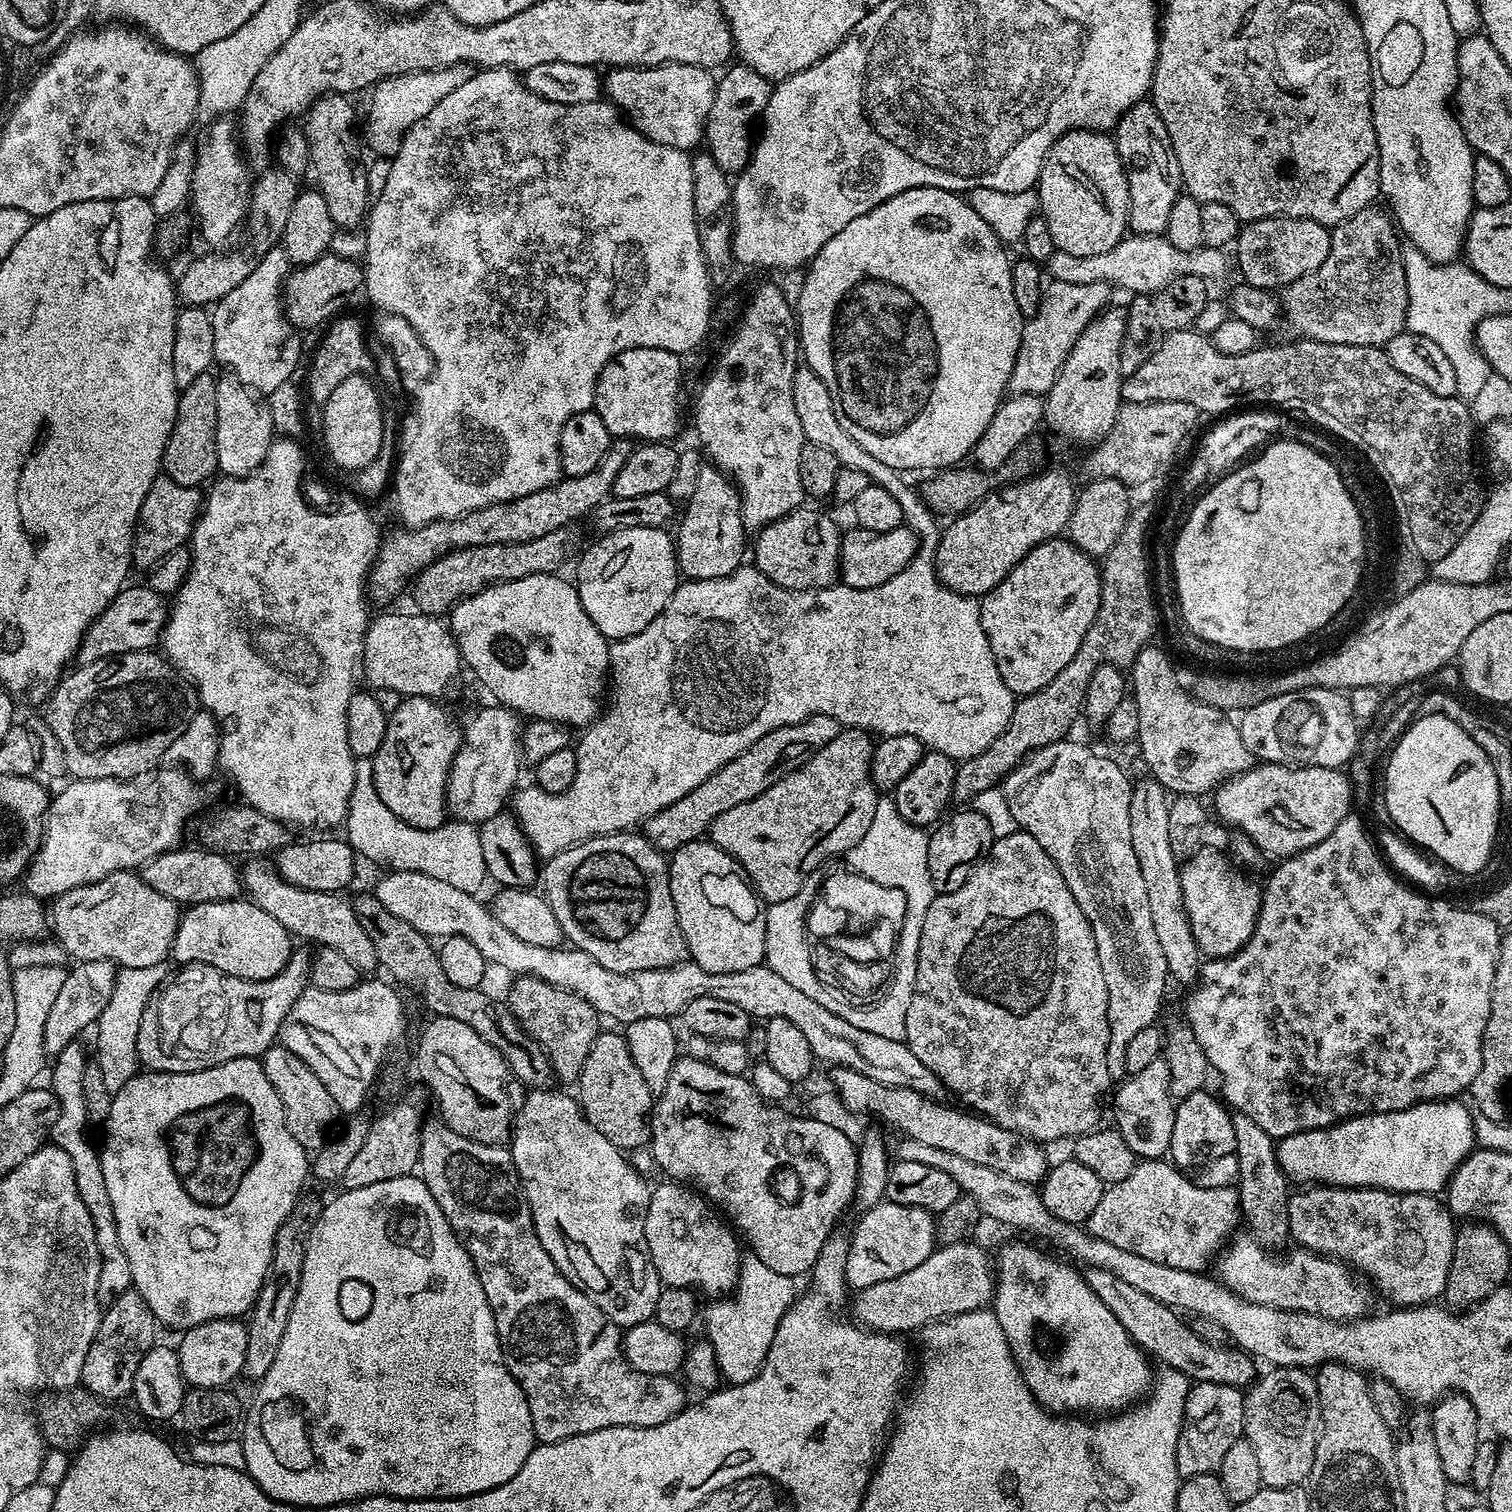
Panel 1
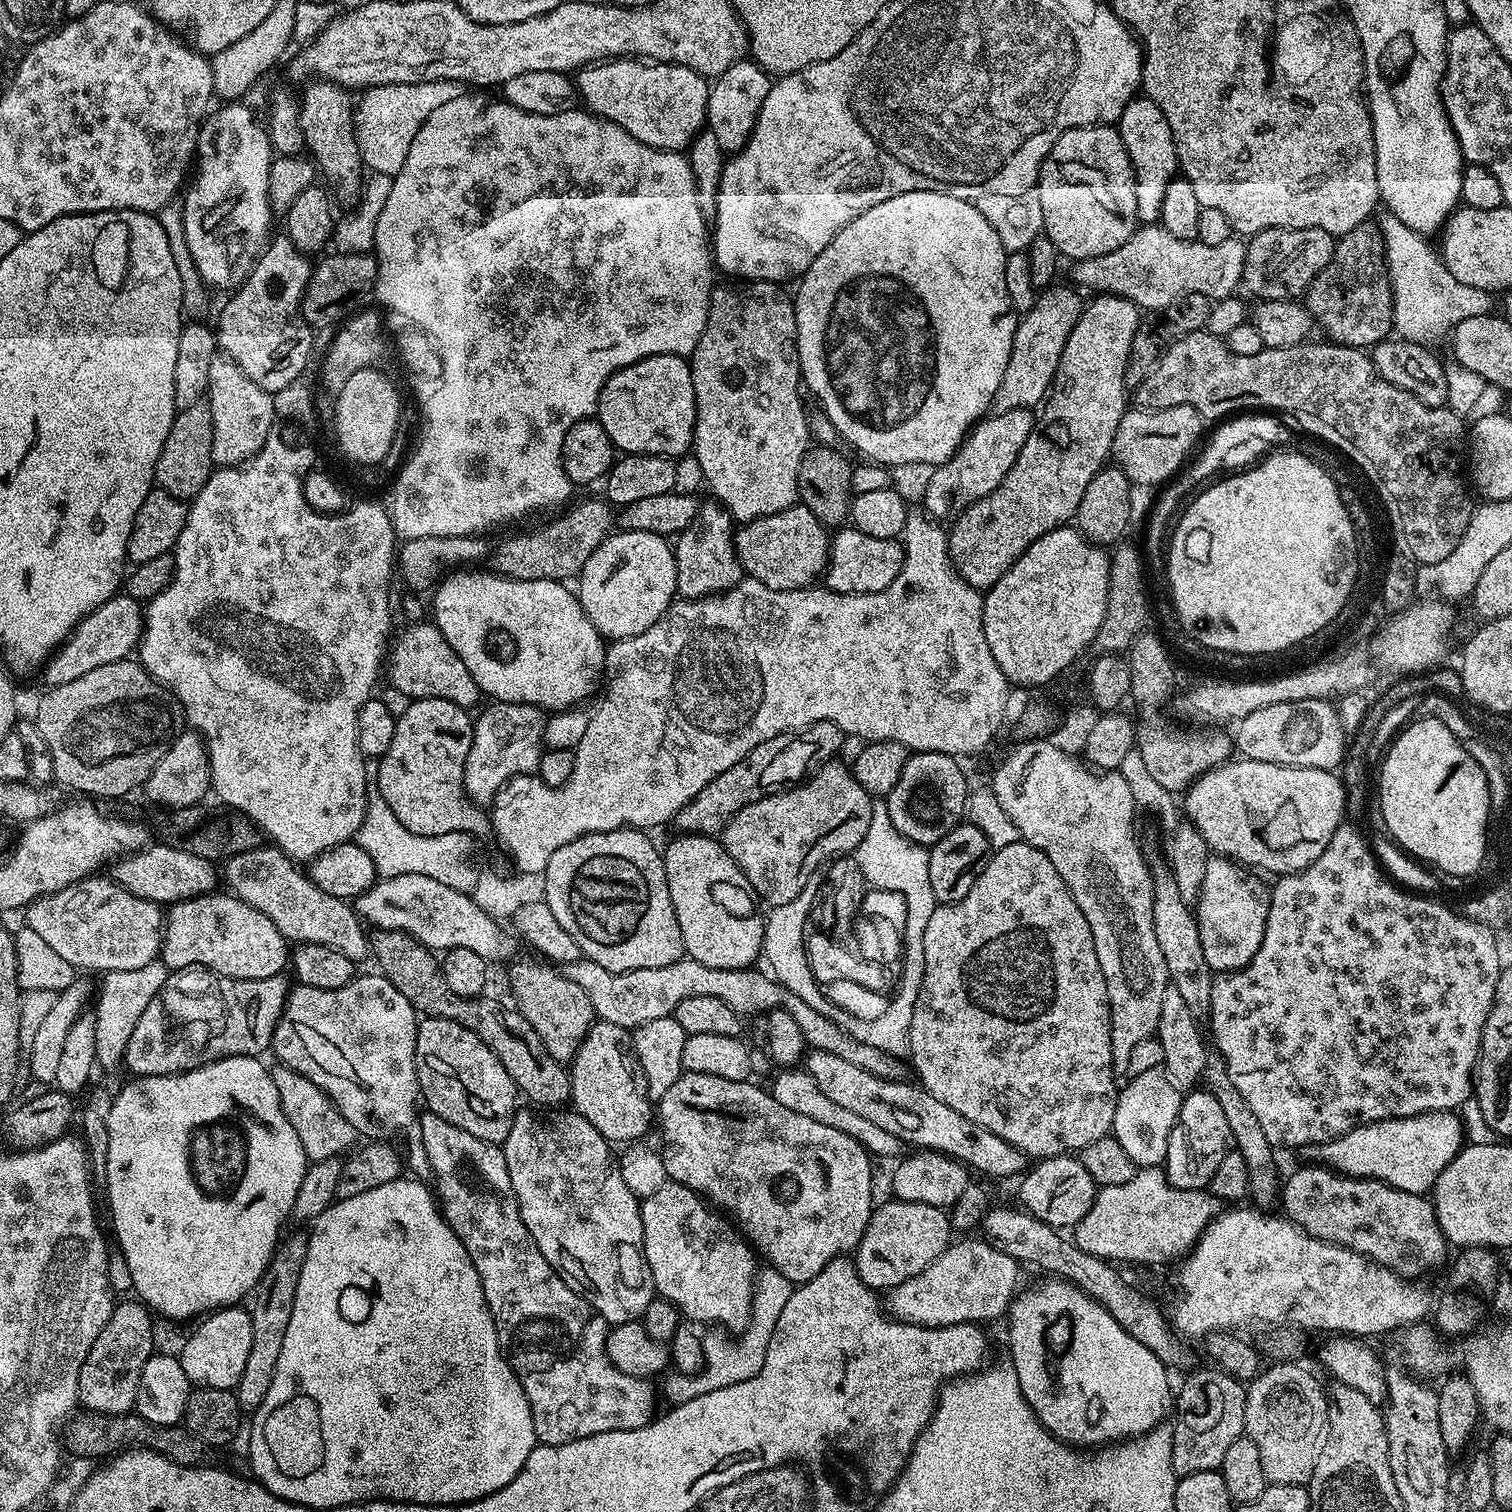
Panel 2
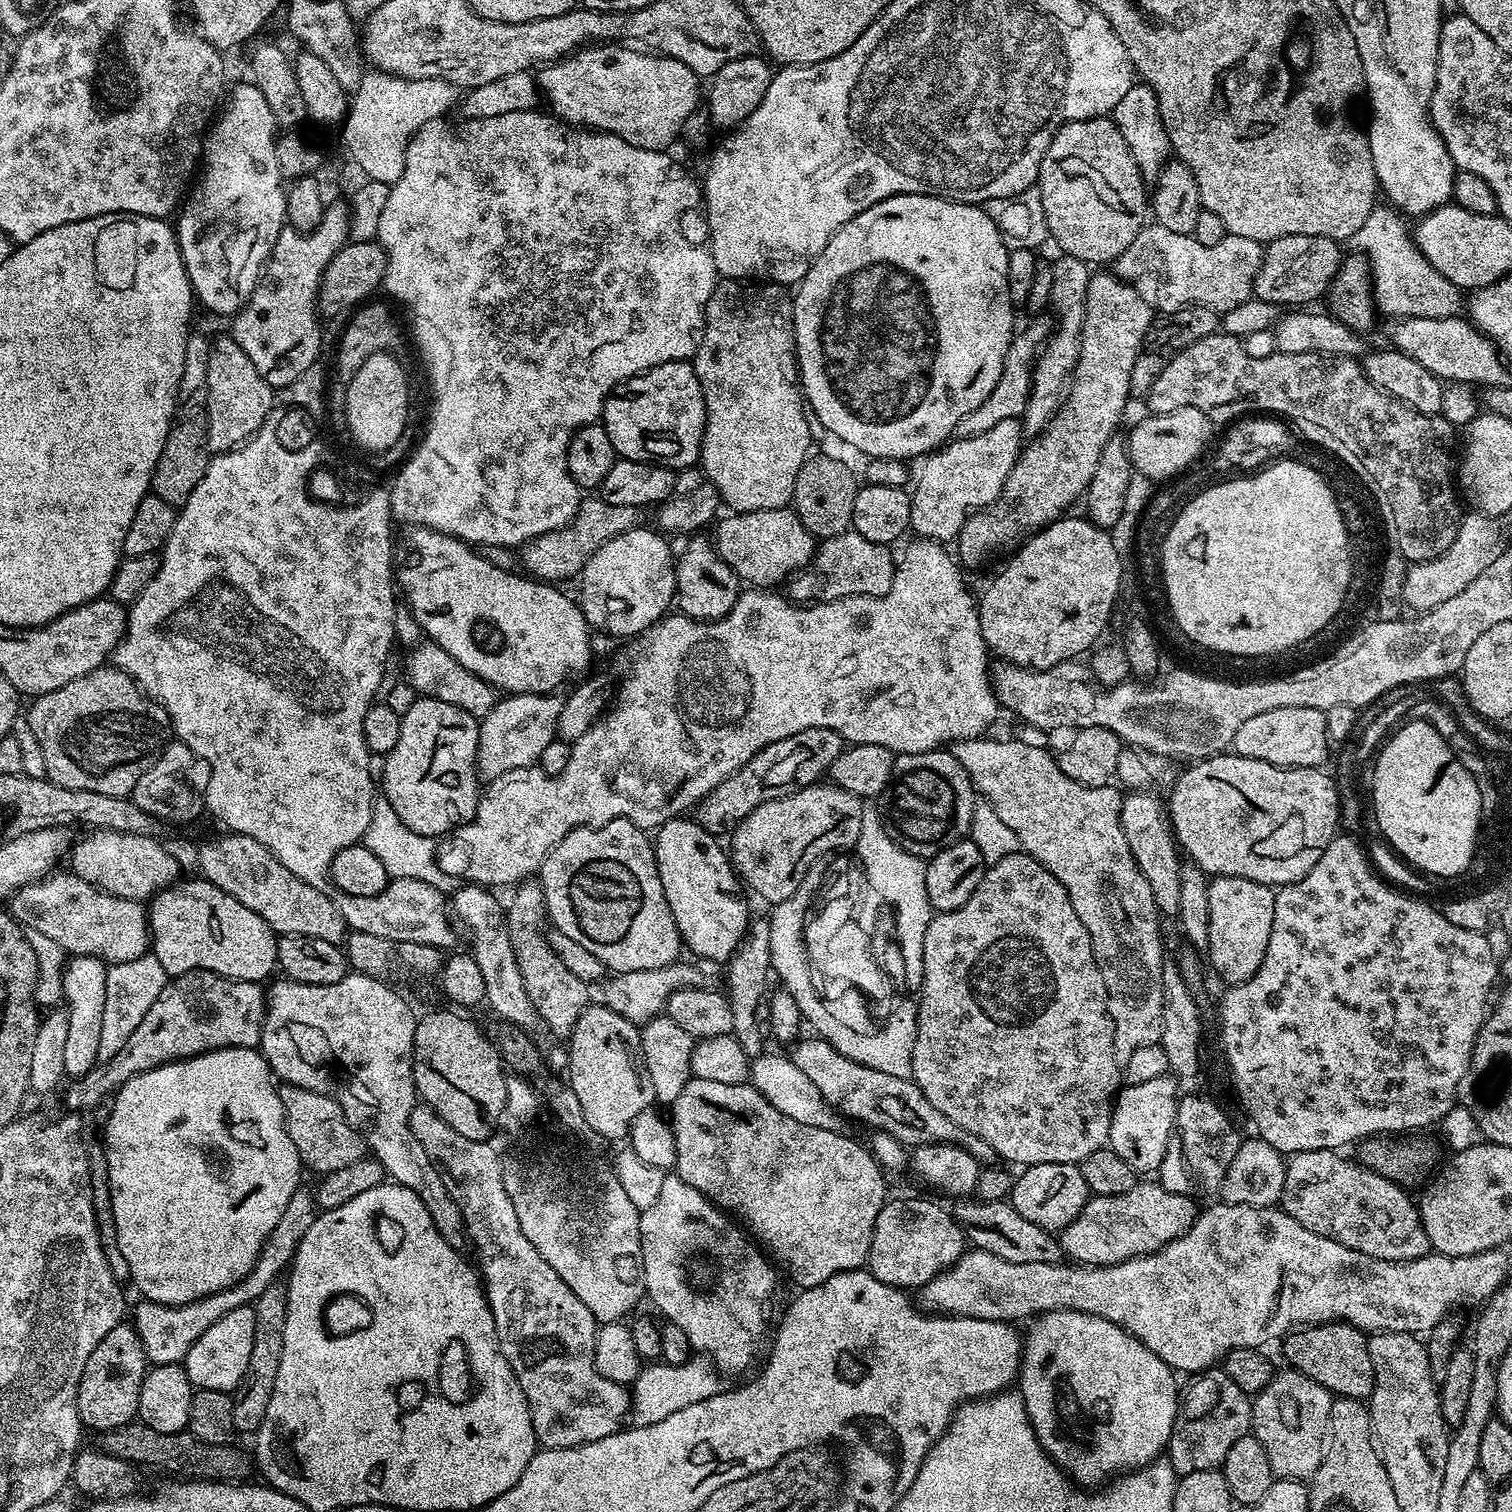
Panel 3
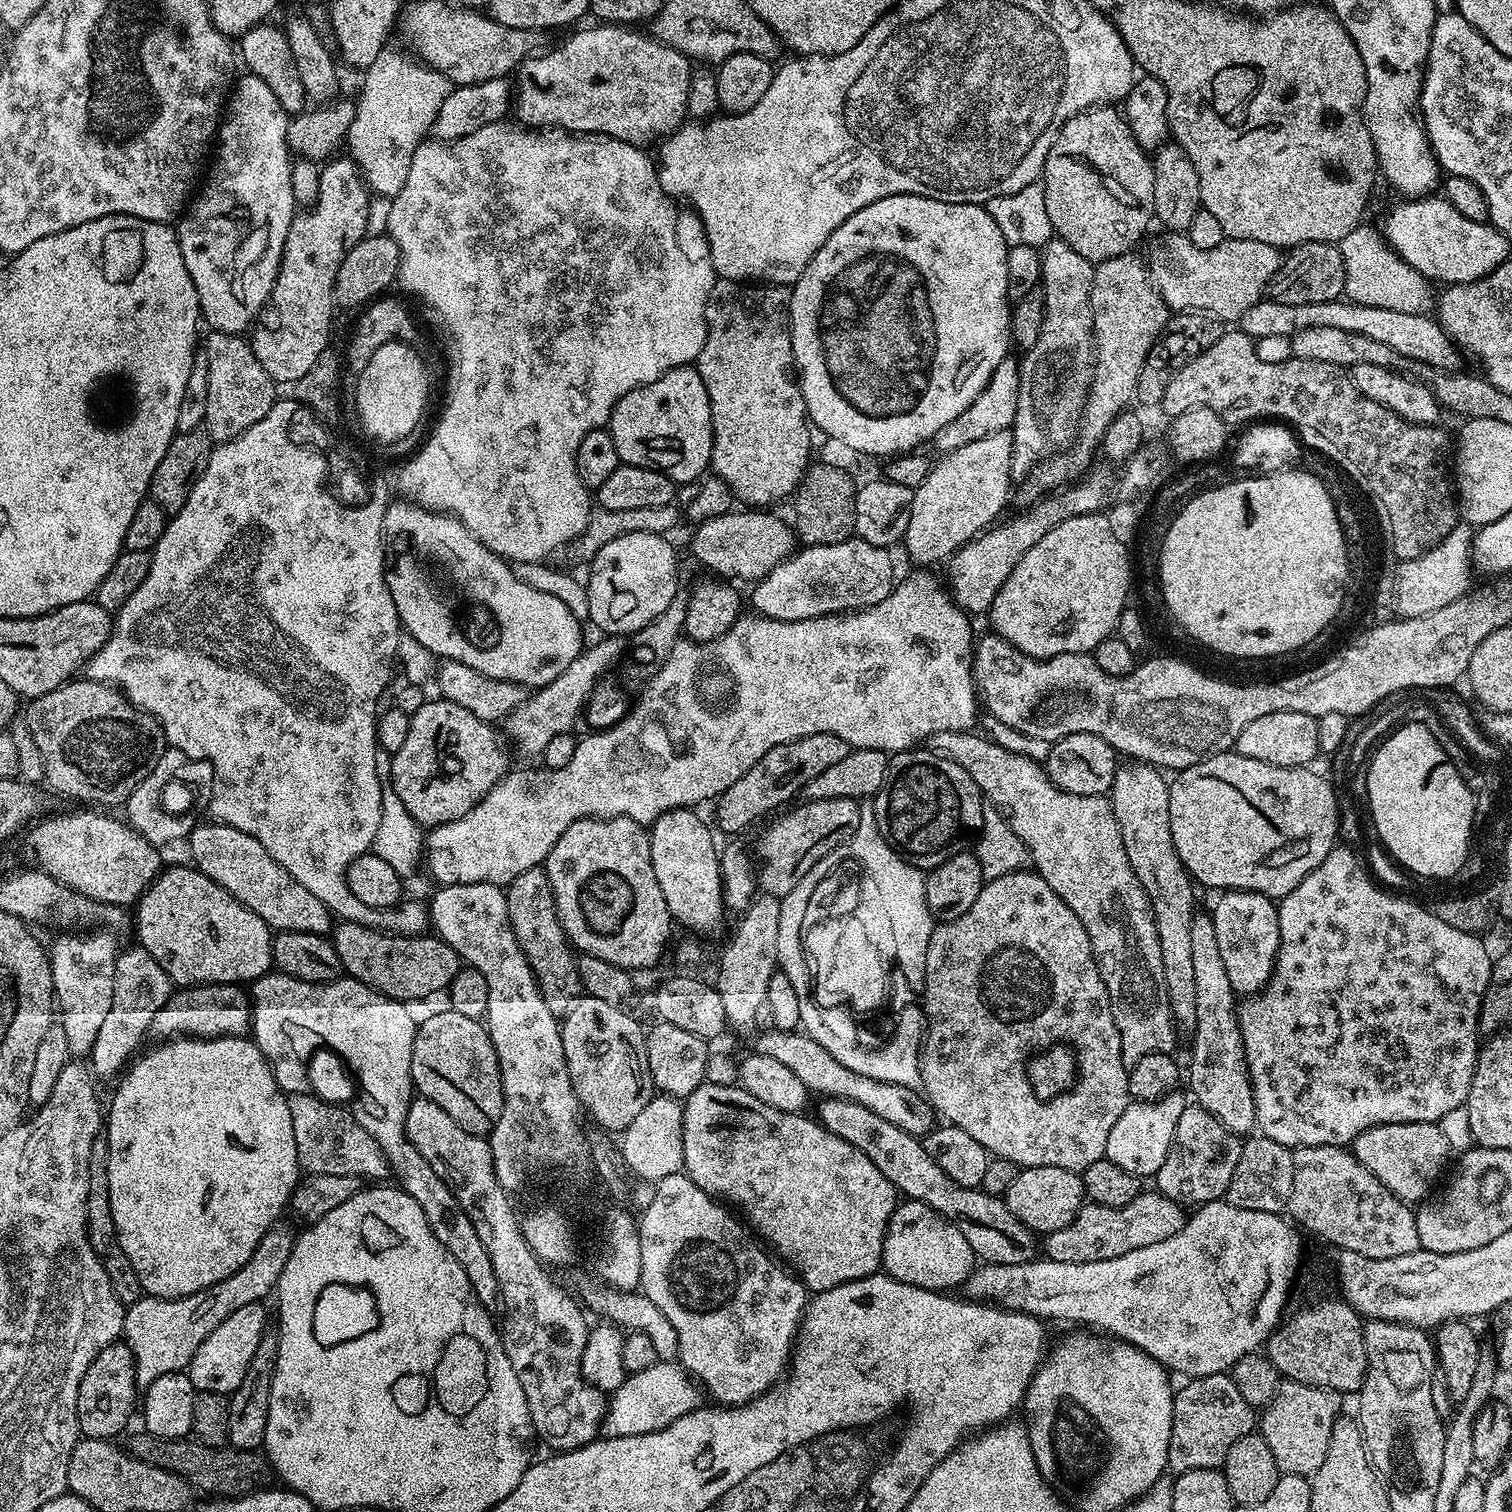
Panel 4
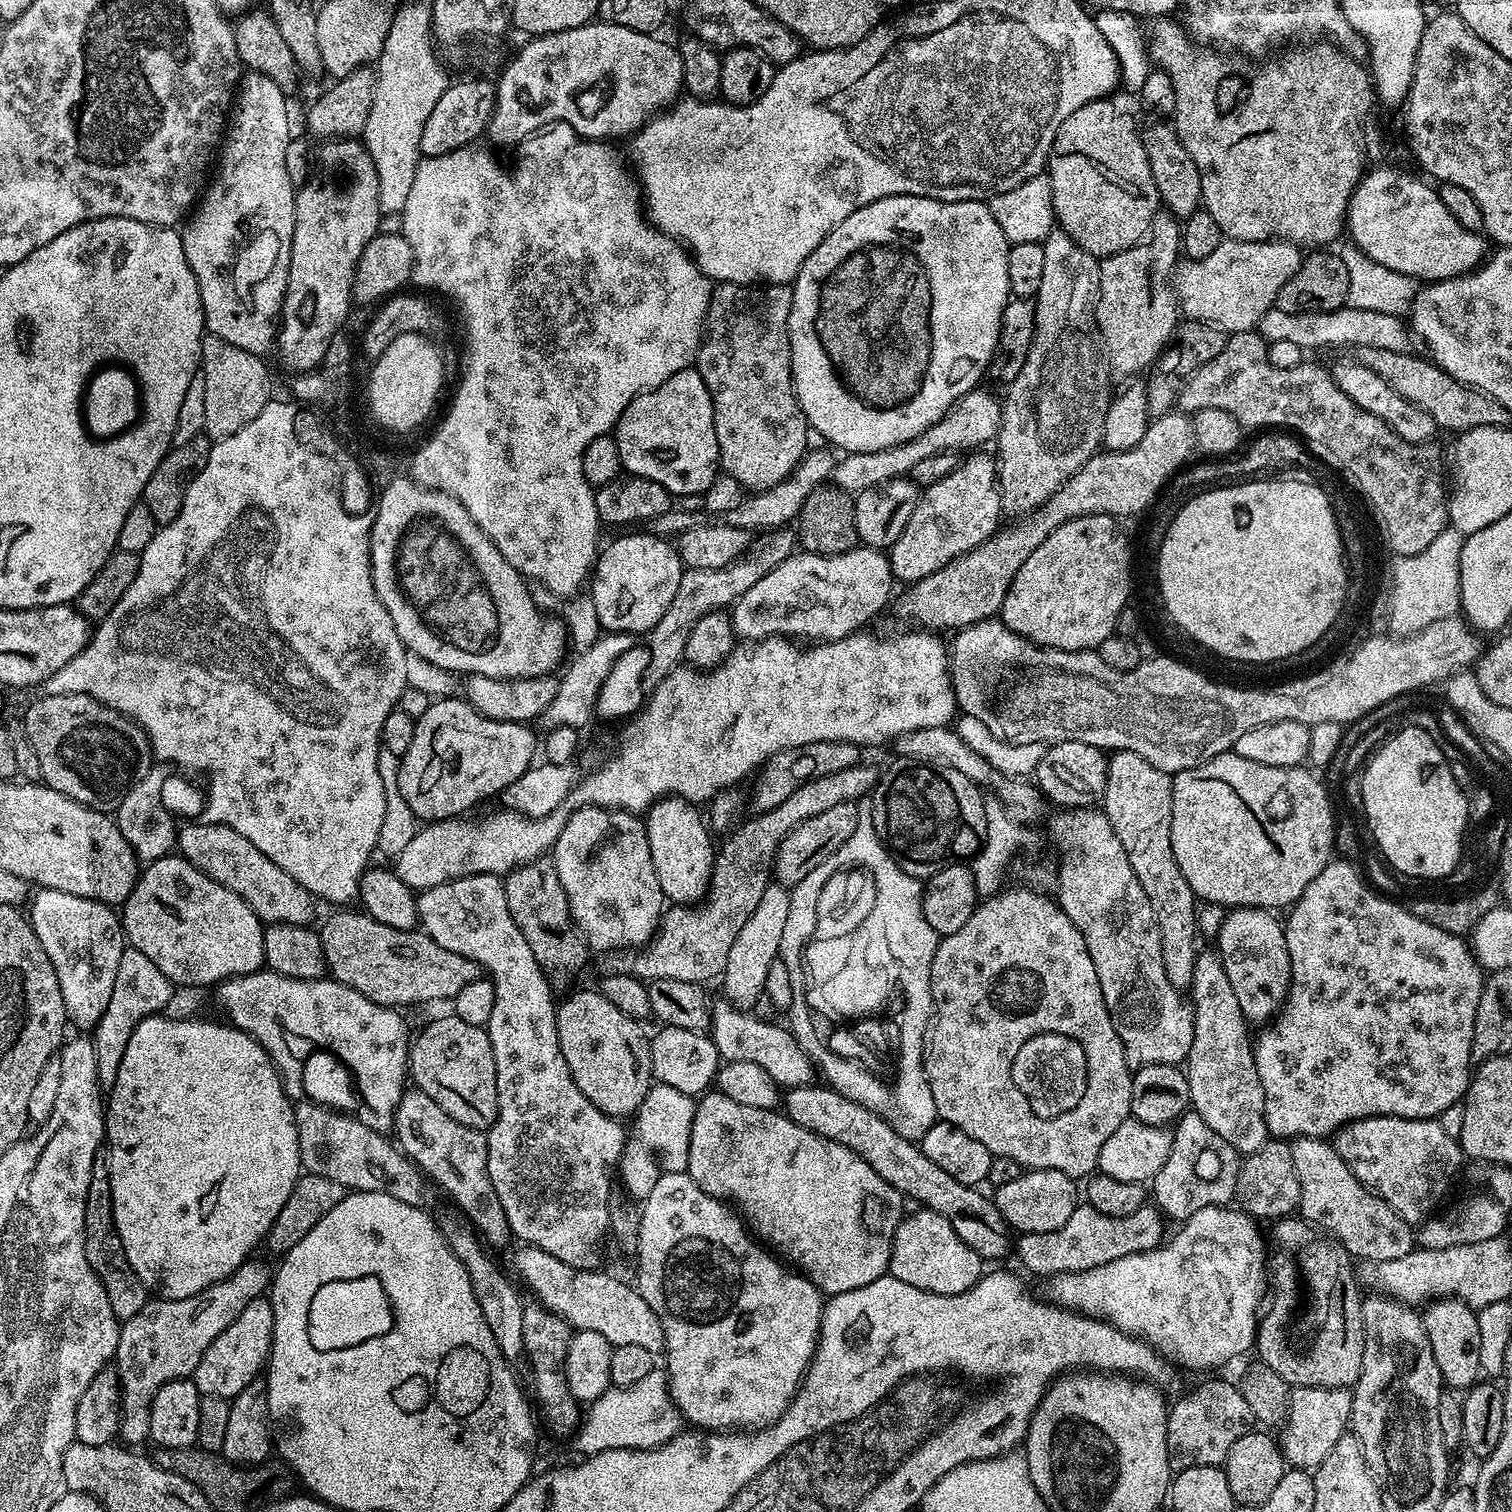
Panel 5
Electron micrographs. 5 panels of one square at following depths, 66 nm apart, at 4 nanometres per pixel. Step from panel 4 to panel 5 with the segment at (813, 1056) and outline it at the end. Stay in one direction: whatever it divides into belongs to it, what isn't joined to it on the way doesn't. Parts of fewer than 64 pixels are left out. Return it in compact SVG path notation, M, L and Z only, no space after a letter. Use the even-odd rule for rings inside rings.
M723 998L717 1000L712 1004L710 1035L725 1061L754 1062L754 1066L762 1066L762 1070L766 1070L784 1090L813 1083L813 1061L785 1025L783 1028L780 1024L767 1024L764 1018L751 1011L738 1009Z

